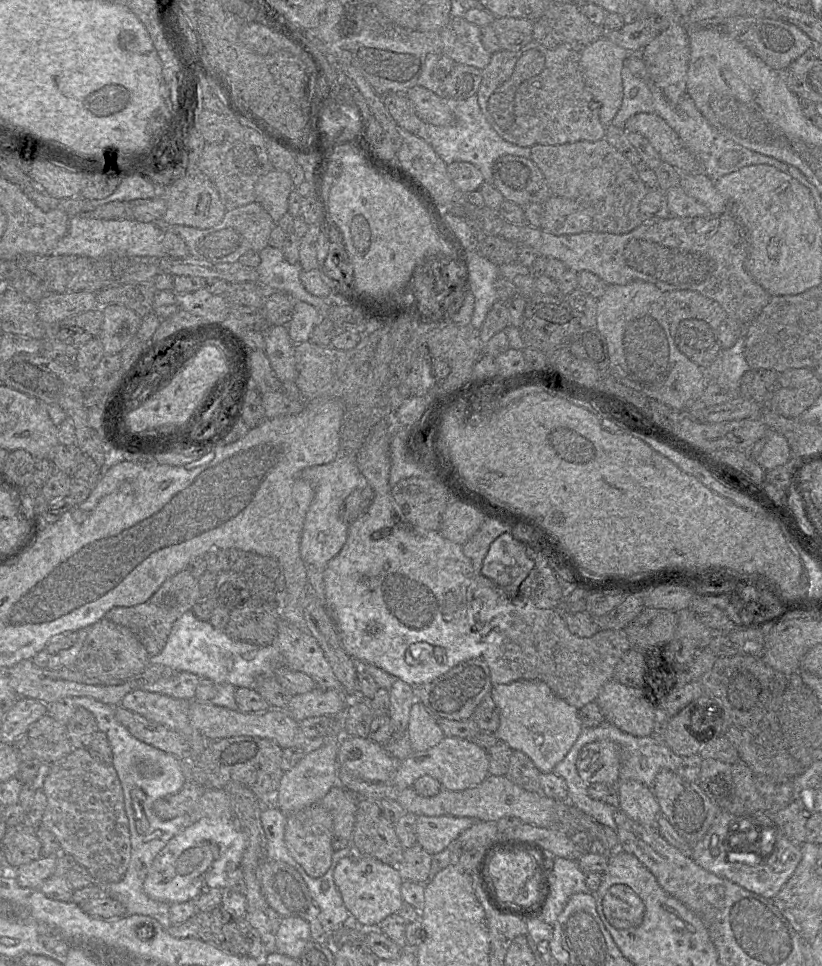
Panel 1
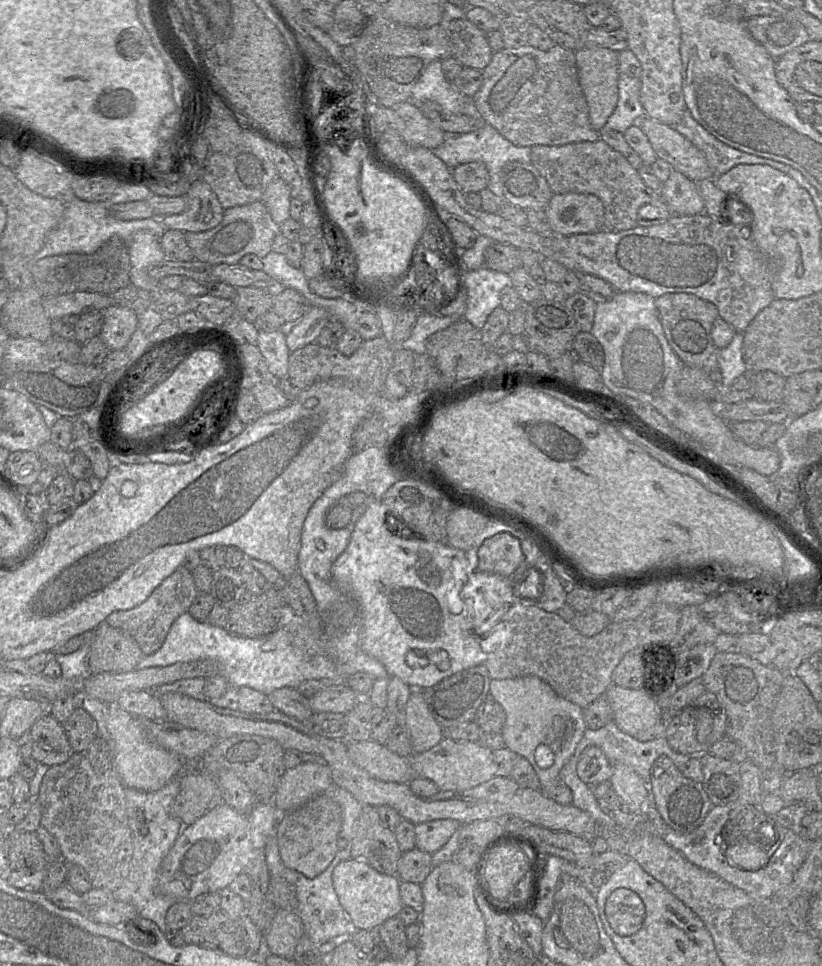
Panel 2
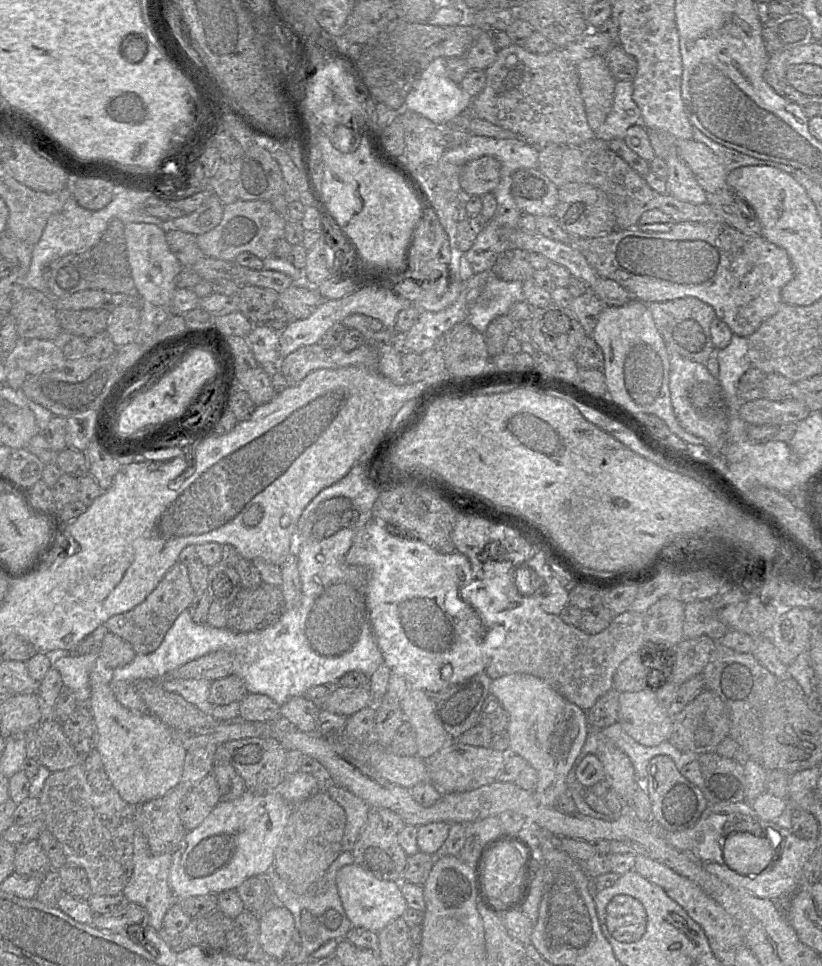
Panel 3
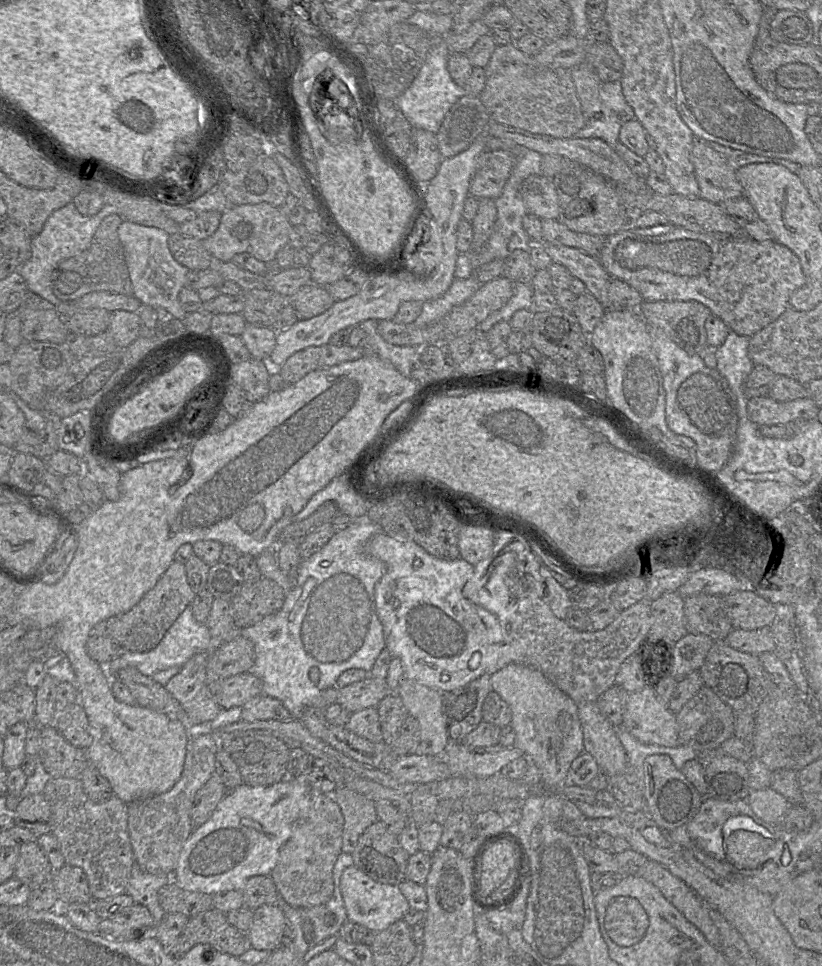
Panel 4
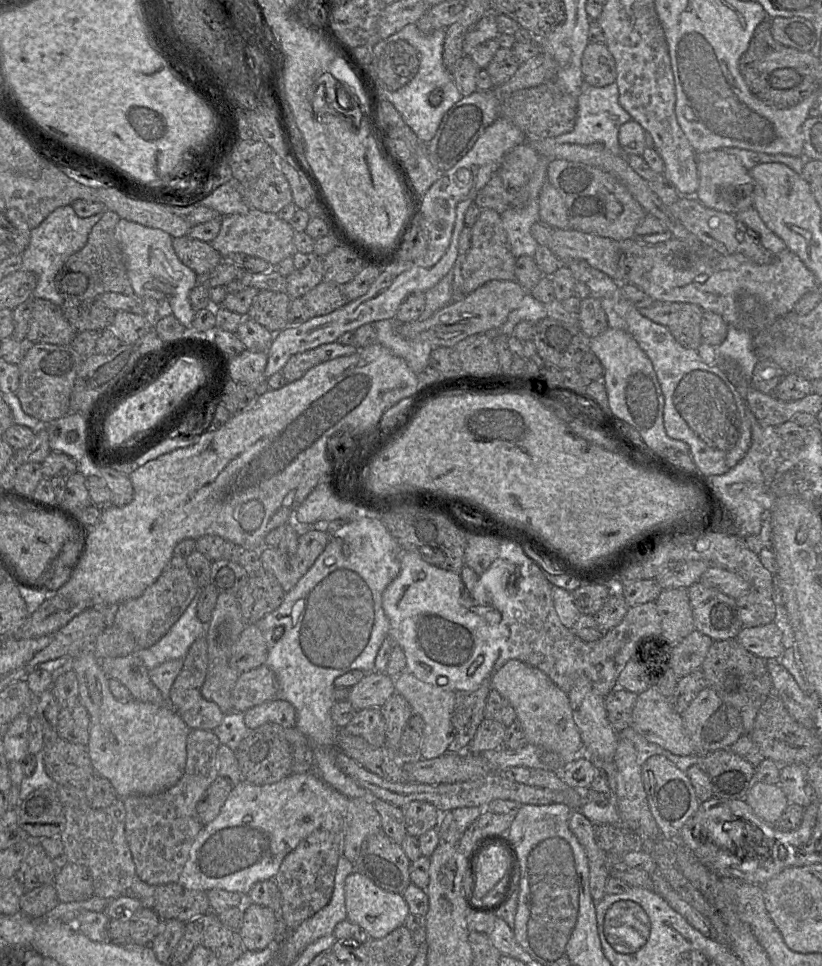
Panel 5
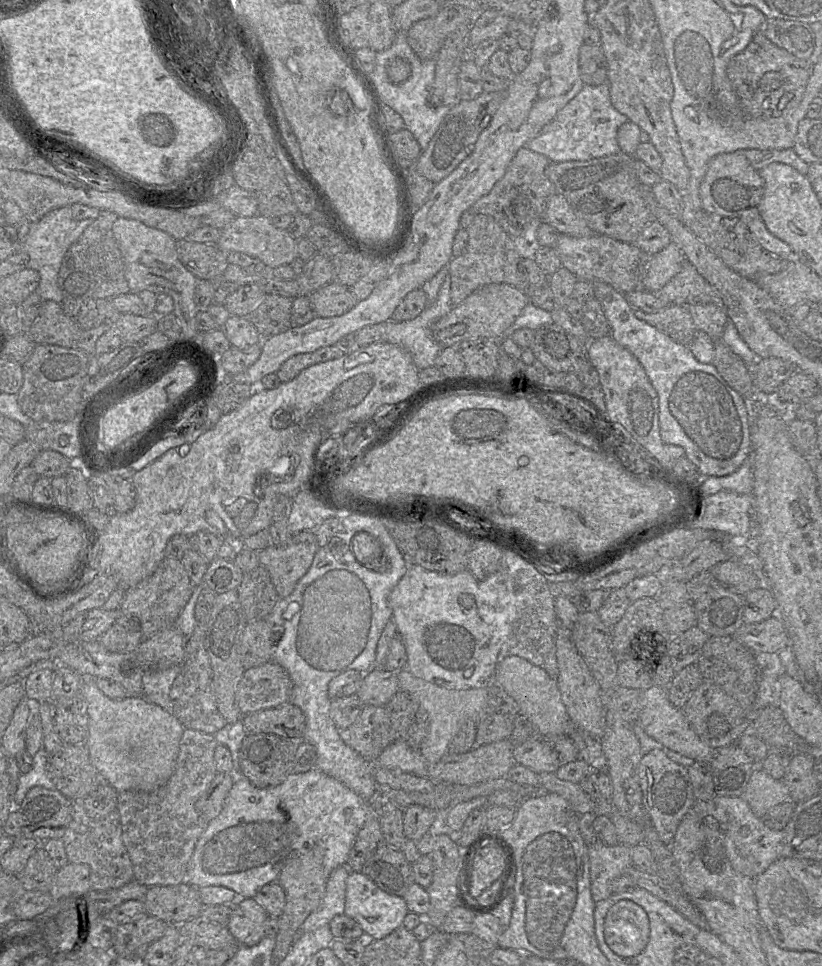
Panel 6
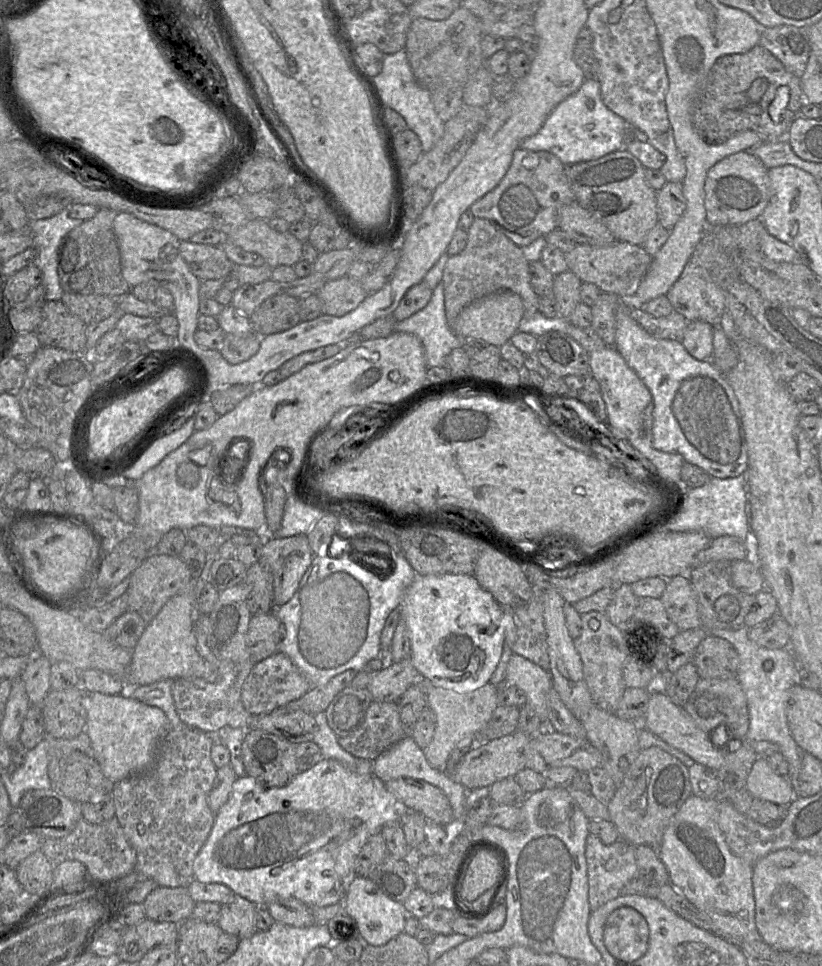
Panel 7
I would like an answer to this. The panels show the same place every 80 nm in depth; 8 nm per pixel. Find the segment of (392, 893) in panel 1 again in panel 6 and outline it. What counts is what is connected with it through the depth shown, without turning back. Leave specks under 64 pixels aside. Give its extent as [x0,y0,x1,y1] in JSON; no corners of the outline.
[344,872,409,940]

